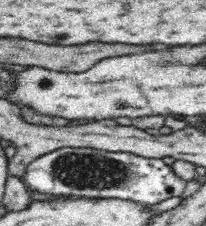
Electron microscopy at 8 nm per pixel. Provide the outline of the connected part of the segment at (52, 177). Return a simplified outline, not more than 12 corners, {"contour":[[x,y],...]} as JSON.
{"contour":[[72,147],[23,181],[48,196],[148,206],[187,183],[161,158]]}

